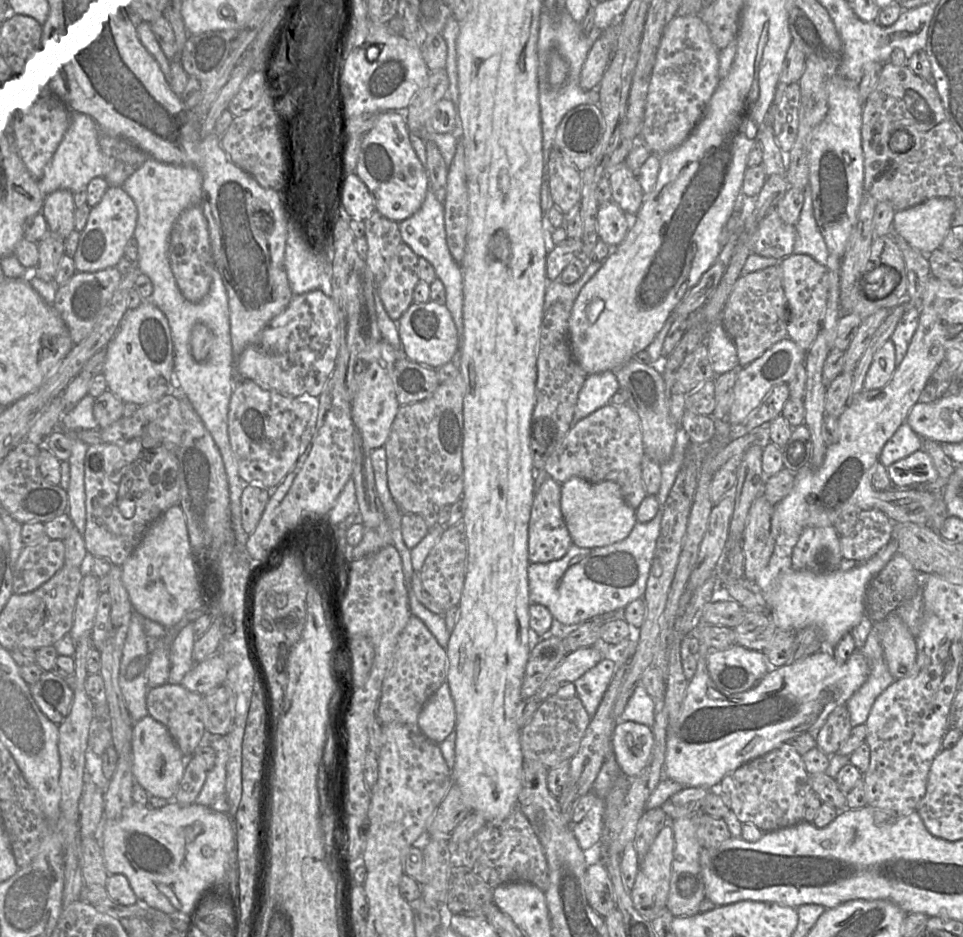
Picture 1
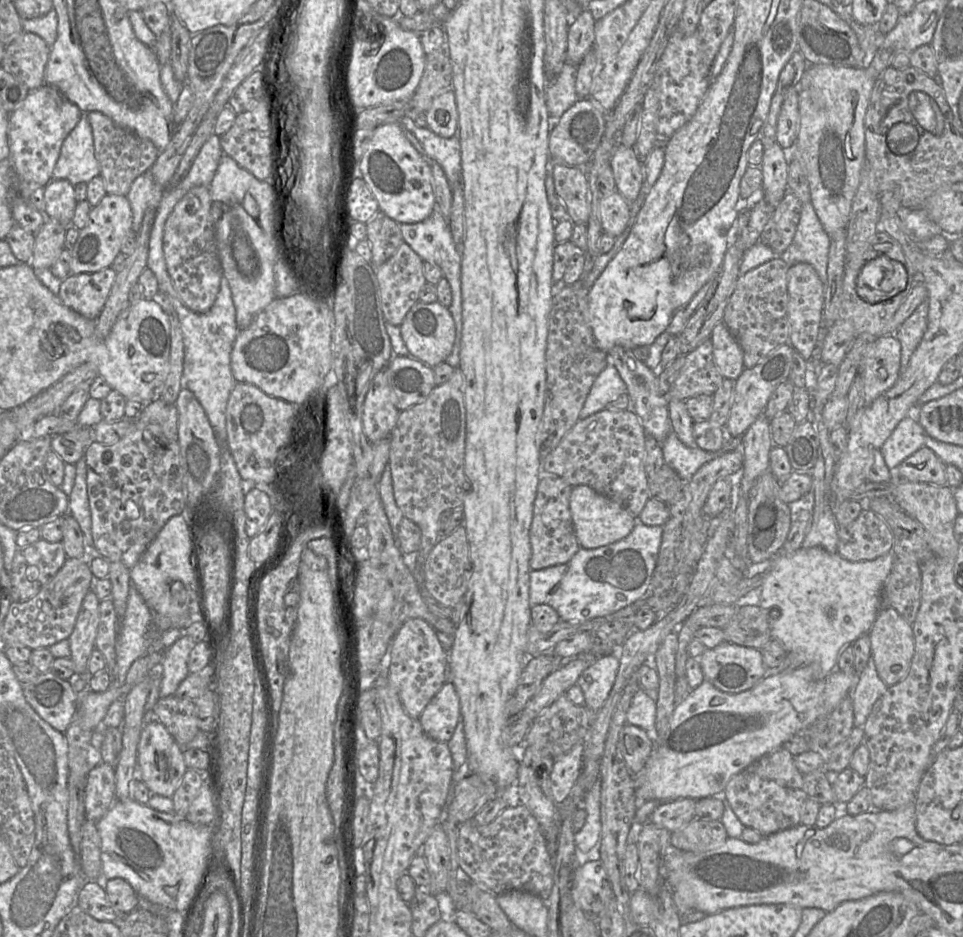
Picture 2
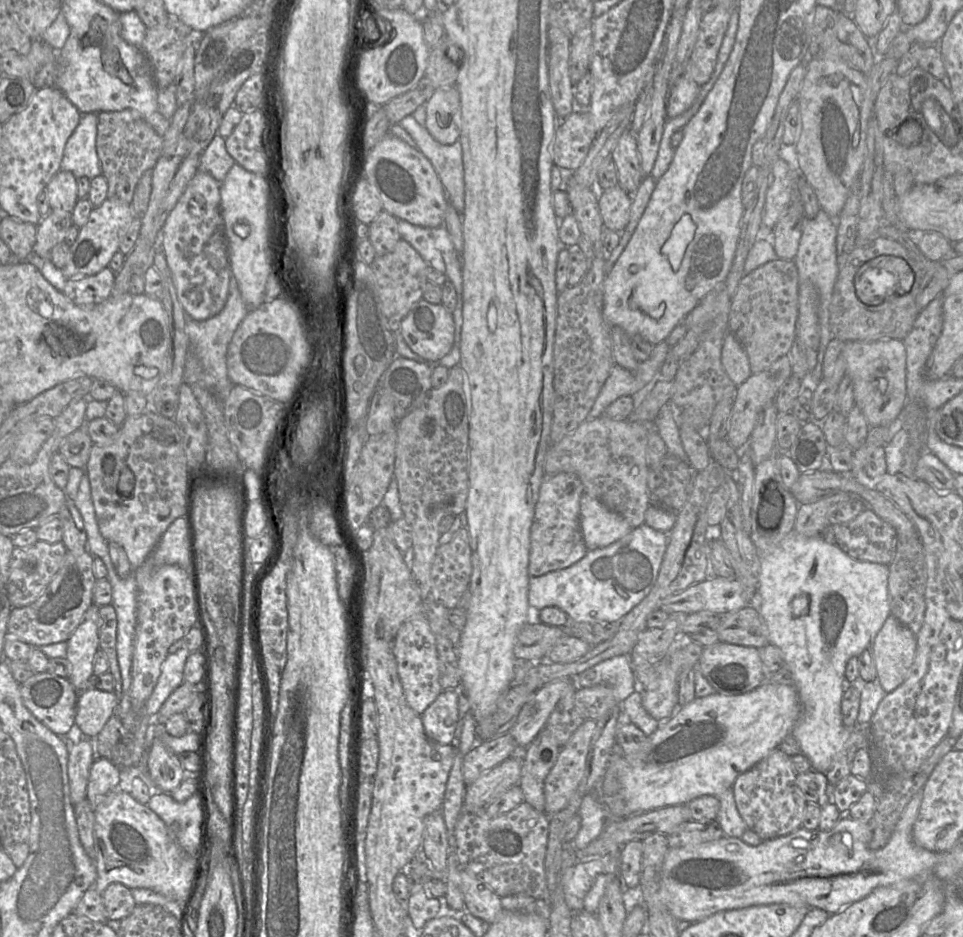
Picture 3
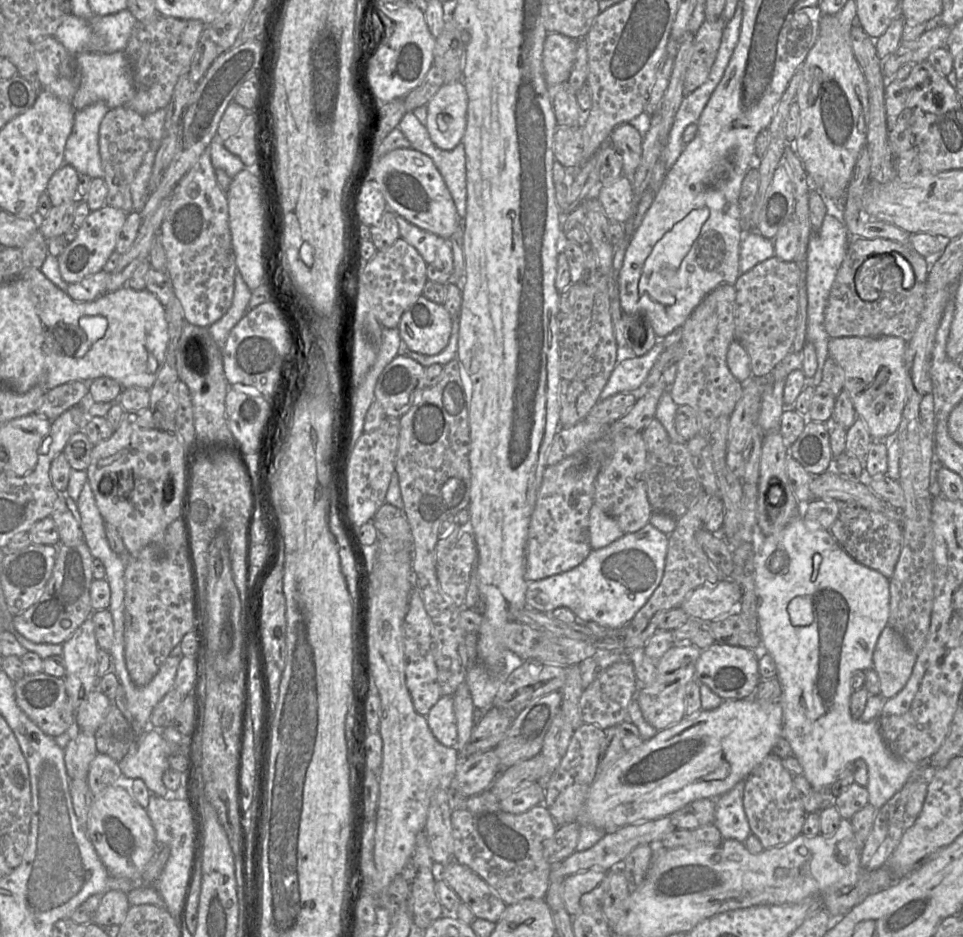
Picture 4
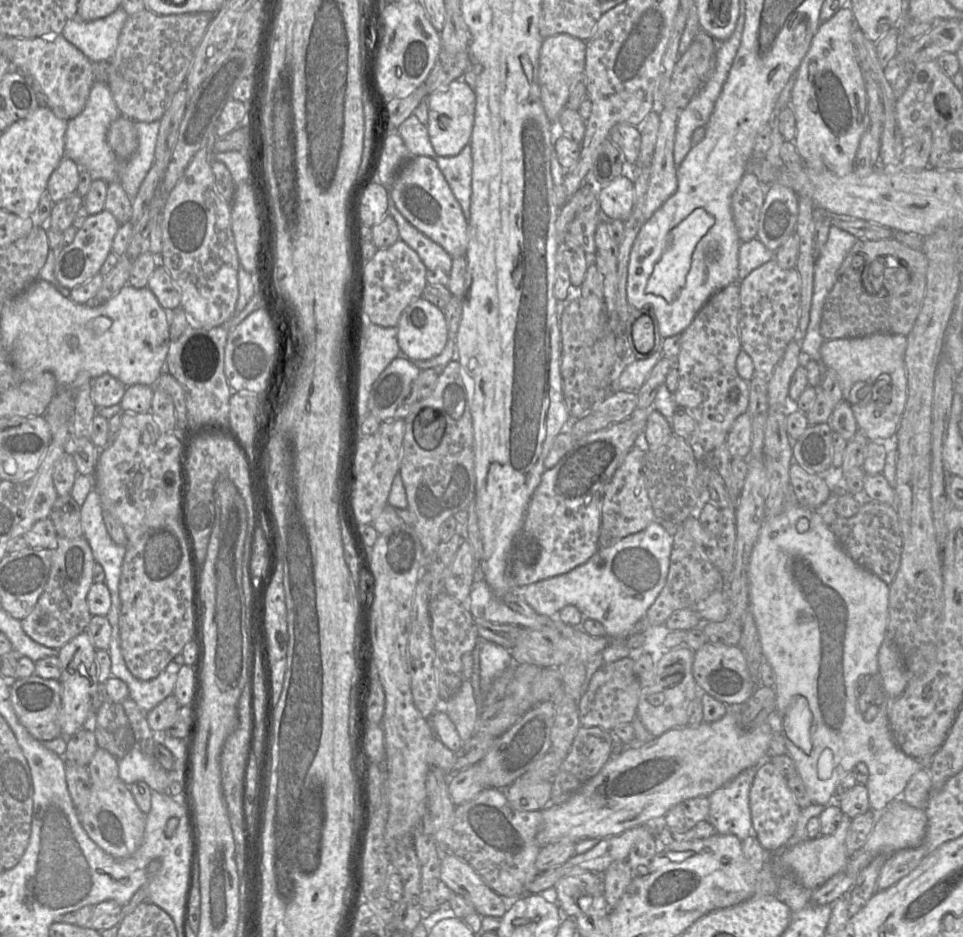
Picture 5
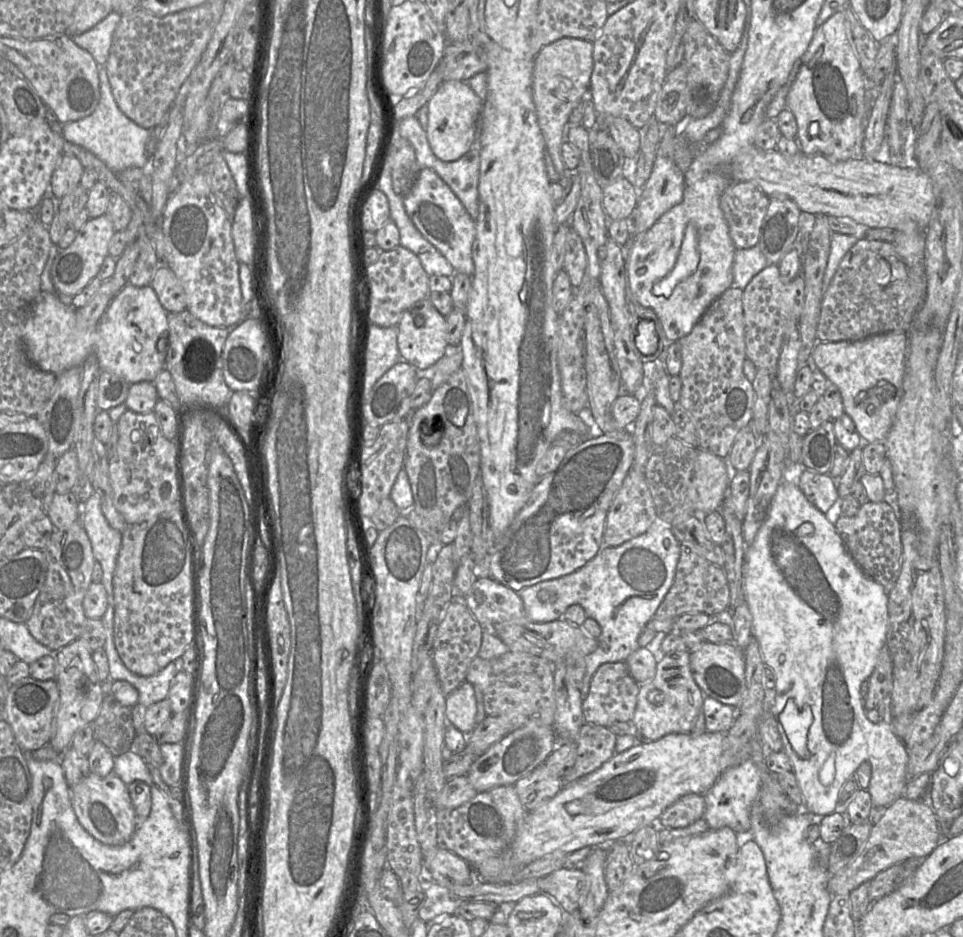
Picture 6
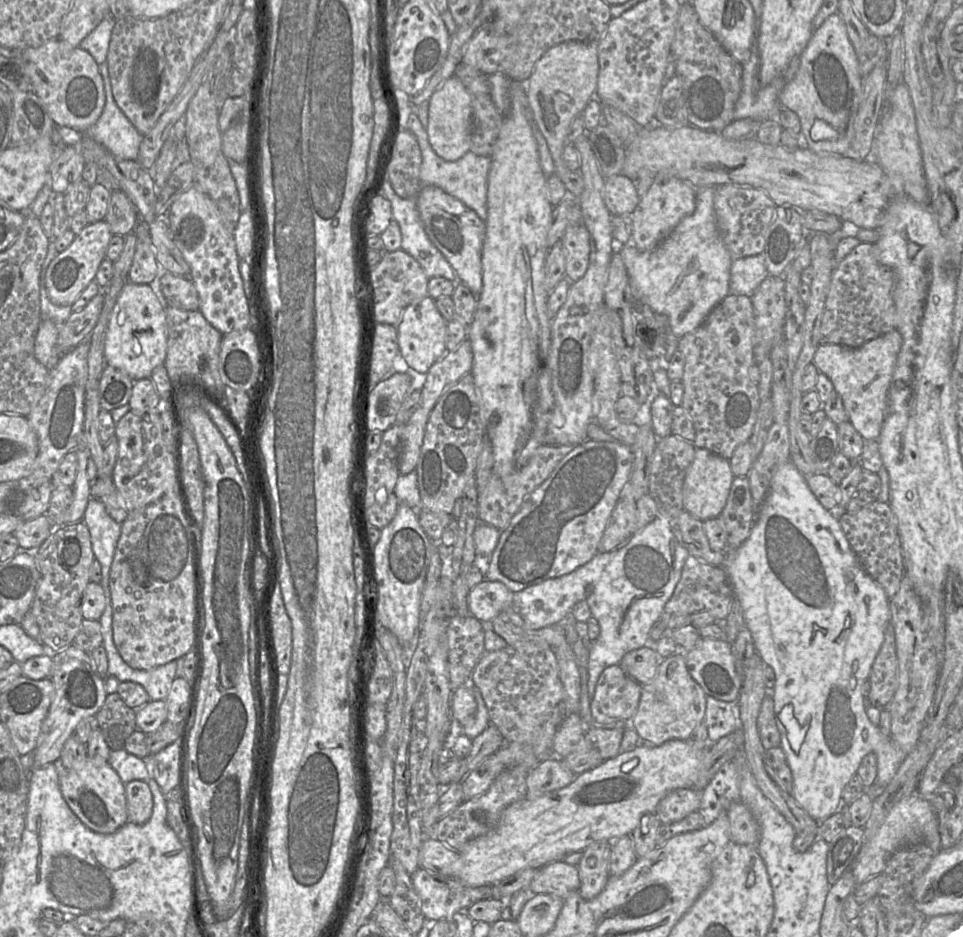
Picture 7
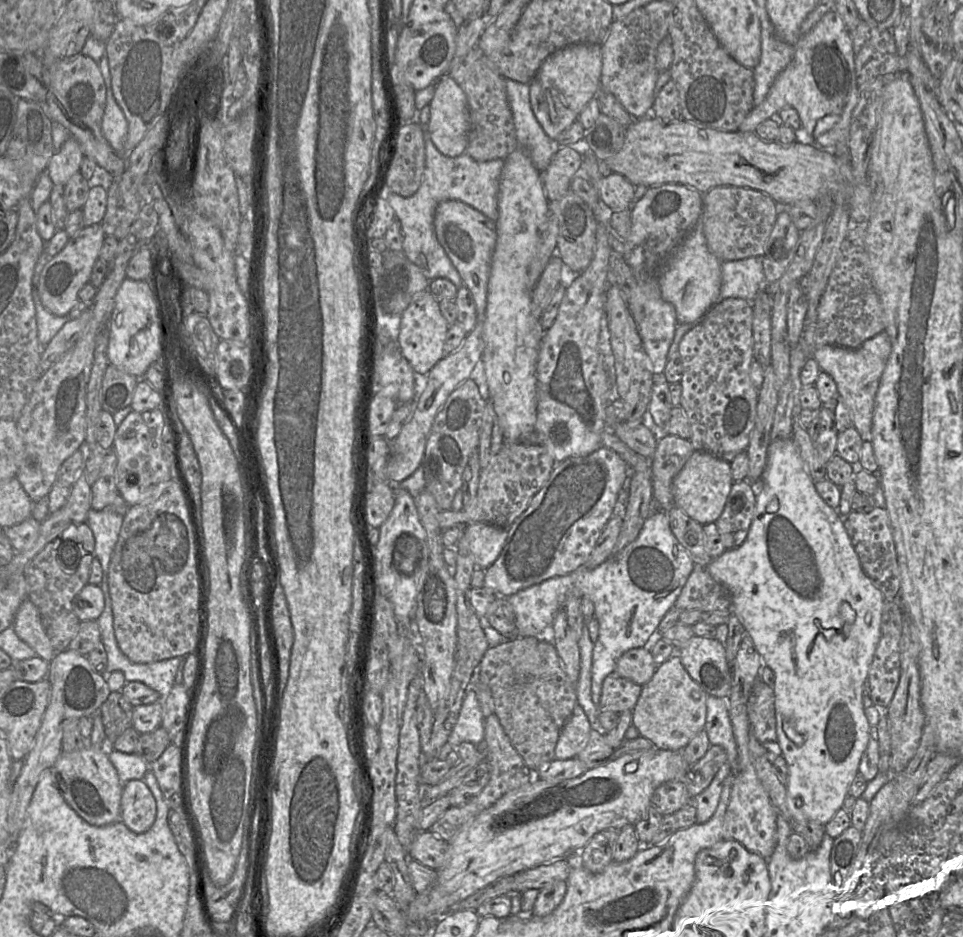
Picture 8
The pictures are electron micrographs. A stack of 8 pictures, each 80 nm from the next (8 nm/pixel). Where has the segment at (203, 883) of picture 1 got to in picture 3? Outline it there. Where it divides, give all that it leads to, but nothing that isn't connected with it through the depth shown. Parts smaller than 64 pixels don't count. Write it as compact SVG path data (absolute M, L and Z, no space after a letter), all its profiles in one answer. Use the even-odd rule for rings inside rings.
M116 789L94 807L95 864L97 879L93 886L103 894L114 882L129 887L146 888L183 904L191 887L195 857L187 854L177 843L170 828L146 804L138 802L127 789Z

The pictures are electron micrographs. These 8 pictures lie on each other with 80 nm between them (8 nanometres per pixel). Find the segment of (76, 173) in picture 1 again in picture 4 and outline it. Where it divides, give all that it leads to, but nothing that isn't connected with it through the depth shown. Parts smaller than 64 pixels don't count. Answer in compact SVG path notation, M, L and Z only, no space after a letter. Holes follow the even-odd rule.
M104 102L93 103L75 111L72 132L67 139L64 161L79 174L93 178L104 178L99 151L99 130L104 116L110 108Z

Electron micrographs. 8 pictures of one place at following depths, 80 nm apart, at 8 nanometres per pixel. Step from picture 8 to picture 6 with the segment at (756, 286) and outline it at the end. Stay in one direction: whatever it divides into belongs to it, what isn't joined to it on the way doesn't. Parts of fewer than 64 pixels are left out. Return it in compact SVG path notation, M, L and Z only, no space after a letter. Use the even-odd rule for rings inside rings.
M759 245L736 250L732 266L732 286L743 290L750 280L768 265Z

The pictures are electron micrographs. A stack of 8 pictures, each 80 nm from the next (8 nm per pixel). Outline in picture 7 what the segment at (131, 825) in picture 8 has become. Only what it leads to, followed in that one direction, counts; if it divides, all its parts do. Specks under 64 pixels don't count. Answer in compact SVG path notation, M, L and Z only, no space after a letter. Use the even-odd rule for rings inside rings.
M132 780L125 785L128 822L144 824L149 820L153 809L153 797L147 783Z

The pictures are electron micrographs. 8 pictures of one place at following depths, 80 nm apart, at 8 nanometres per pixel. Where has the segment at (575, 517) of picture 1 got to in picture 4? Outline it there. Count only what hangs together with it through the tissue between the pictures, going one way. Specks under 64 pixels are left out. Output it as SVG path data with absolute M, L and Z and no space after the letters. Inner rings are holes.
M595 503L589 512L589 531L592 550L604 548L624 534L616 521Z

